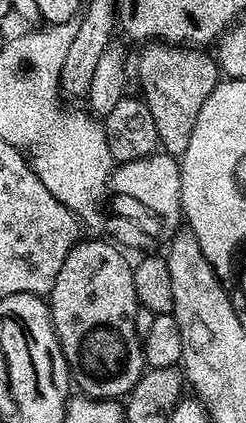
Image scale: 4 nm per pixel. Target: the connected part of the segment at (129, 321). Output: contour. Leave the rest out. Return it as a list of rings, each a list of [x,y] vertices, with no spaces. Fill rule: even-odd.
[[[99,237],[88,240],[88,243],[76,243],[69,257],[65,257],[61,273],[57,273],[57,281],[49,296],[51,320],[61,341],[74,386],[93,399],[118,400],[130,393],[145,370],[143,344],[135,329],[137,304],[133,289],[133,263],[123,256],[126,254],[114,242],[102,243],[104,240]]]

